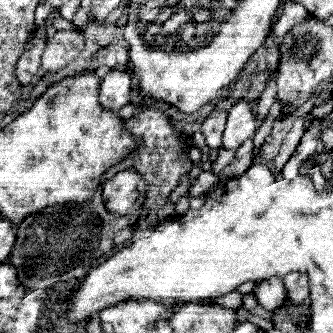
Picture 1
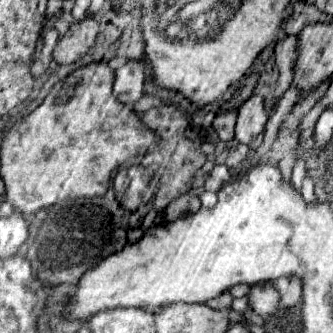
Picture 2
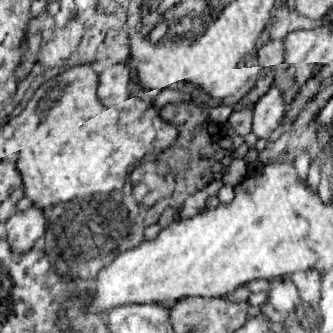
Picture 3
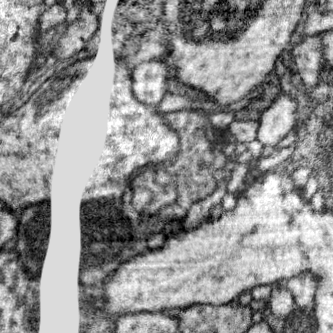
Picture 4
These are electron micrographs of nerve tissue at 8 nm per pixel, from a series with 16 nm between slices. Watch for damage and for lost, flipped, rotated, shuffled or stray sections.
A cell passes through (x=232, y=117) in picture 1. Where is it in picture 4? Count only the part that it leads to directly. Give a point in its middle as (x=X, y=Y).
(x=281, y=119)

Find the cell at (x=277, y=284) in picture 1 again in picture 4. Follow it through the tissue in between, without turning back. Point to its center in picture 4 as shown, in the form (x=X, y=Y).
(x=282, y=303)

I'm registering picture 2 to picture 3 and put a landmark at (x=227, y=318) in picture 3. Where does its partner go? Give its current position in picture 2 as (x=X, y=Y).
(x=210, y=323)

